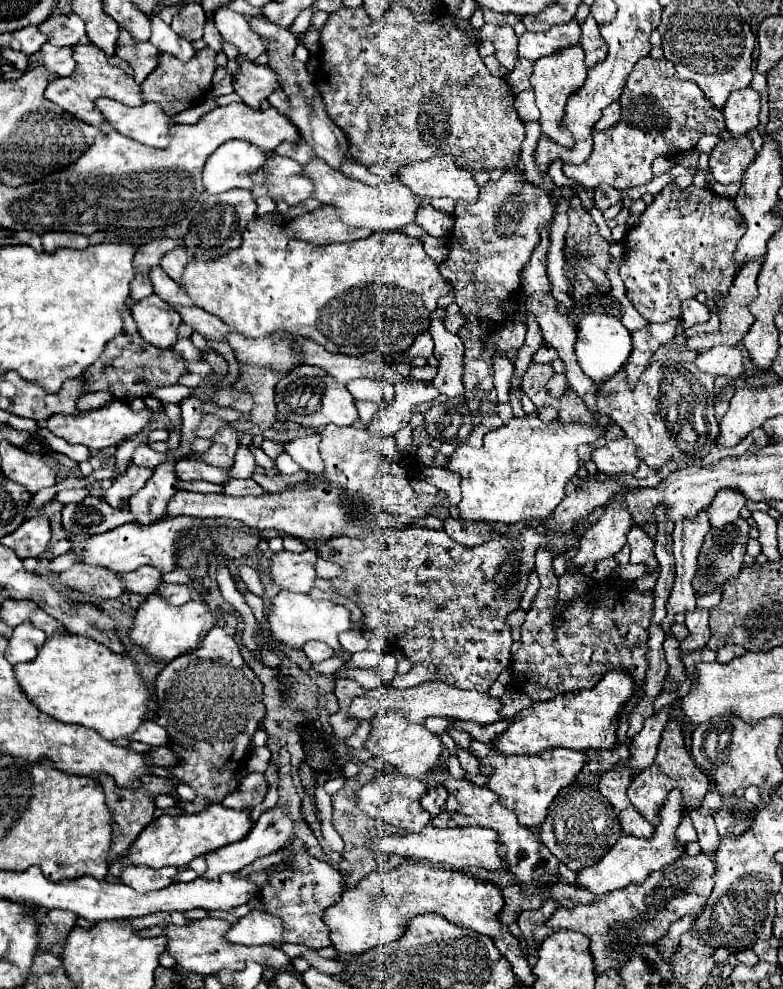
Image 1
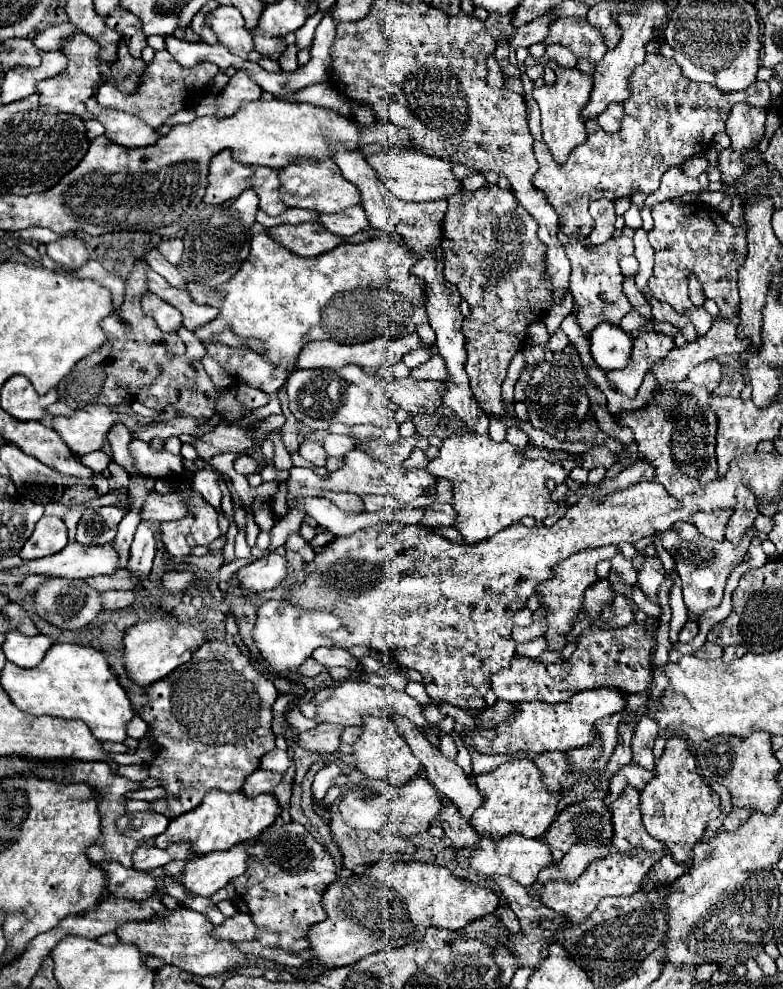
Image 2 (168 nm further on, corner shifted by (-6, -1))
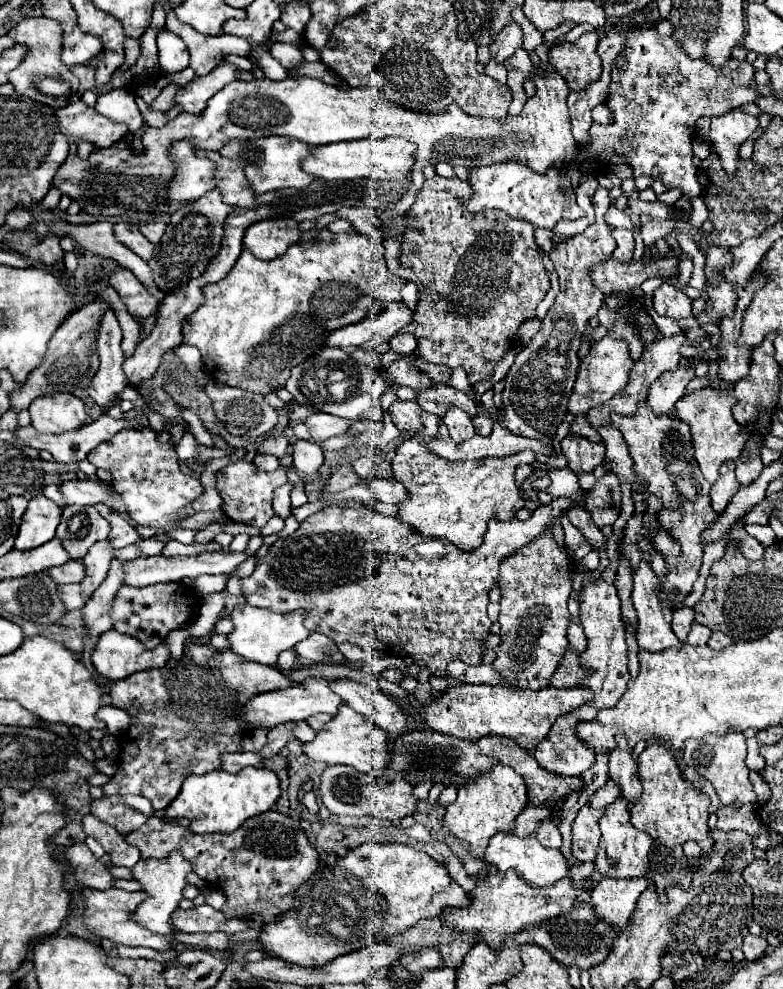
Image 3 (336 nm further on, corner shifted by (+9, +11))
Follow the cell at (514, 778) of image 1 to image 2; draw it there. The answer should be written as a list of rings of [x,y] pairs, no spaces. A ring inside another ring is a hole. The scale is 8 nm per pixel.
[[[530,757],[512,759],[494,771],[476,775],[476,785],[486,795],[486,799],[472,815],[472,827],[478,835],[494,835],[496,839],[512,831],[530,839],[538,839],[554,821],[558,813],[558,801],[562,799],[560,791],[550,791],[544,785],[542,773]]]

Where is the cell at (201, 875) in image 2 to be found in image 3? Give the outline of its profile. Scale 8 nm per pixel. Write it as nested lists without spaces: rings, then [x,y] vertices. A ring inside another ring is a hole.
[[[171,853],[167,859],[141,859],[131,869],[131,873],[133,873],[133,879],[139,881],[141,887],[143,887],[143,891],[149,895],[137,907],[137,913],[133,913],[135,921],[139,925],[147,925],[147,929],[153,931],[153,933],[161,933],[161,935],[173,933],[173,927],[169,923],[169,917],[179,907],[181,891],[187,885],[185,877],[187,877],[187,873],[191,873],[191,863],[187,859],[183,859],[181,853]]]

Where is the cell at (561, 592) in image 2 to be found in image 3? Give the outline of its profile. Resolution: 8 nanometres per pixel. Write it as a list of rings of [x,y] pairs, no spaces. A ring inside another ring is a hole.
[[[545,531],[535,537],[531,545],[521,547],[517,553],[501,561],[501,573],[497,579],[501,589],[501,643],[497,645],[493,667],[505,673],[513,687],[539,691],[549,687],[549,677],[557,671],[561,657],[565,657],[567,627],[571,615],[567,611],[567,599],[573,591],[569,581],[569,557],[555,543],[553,533]]]

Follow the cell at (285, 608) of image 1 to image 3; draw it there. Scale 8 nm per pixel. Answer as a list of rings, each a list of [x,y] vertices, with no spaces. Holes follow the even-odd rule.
[[[243,603],[239,607],[233,609],[231,613],[231,621],[233,621],[233,633],[227,635],[229,639],[229,649],[243,657],[245,661],[255,661],[255,663],[263,663],[263,665],[277,665],[277,657],[281,651],[293,649],[299,641],[303,641],[309,631],[303,627],[303,615],[301,609],[293,611],[293,613],[275,613],[271,609],[259,609],[259,607],[251,607],[249,603]]]

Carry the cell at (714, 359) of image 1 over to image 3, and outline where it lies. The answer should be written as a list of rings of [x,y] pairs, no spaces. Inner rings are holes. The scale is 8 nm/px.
[[[679,367],[675,371],[663,373],[657,381],[649,385],[647,403],[651,405],[655,415],[667,415],[675,409],[675,401],[683,397],[687,383],[695,377],[693,369]]]

